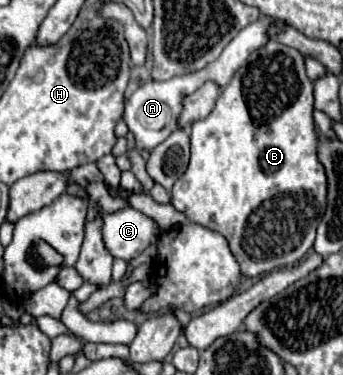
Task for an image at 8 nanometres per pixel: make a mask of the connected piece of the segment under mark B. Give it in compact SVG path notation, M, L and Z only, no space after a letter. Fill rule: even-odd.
M272 39L268 41L262 49L254 51L248 61L236 71L236 75L232 77L232 81L222 89L212 113L202 119L196 121L192 125L192 135L190 135L190 143L192 143L192 157L190 157L190 165L186 169L186 173L174 183L172 187L172 205L176 207L176 211L184 213L188 217L190 223L198 223L204 225L212 231L218 231L220 235L226 237L232 255L236 257L236 261L240 263L240 271L244 277L258 277L264 273L270 273L274 269L280 267L292 267L294 263L298 263L312 247L314 243L314 235L316 235L316 227L324 215L326 209L326 175L324 175L324 167L316 157L316 143L318 143L318 135L316 135L316 125L314 125L314 117L312 117L312 109L314 109L314 95L312 95L312 83L306 77L306 69L304 69L304 57L300 51L282 45L280 41Z

